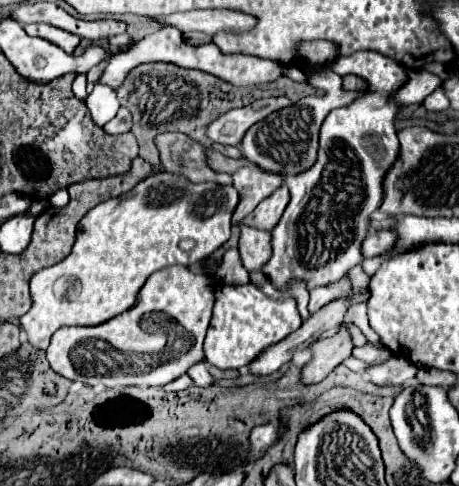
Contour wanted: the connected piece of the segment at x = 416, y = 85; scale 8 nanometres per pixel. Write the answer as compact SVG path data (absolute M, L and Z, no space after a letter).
M406 69L406 75L408 75L408 83L404 83L404 87L396 89L394 103L401 105L422 103L436 87L442 84L442 80L438 76L428 73L426 69L418 69L418 71Z

